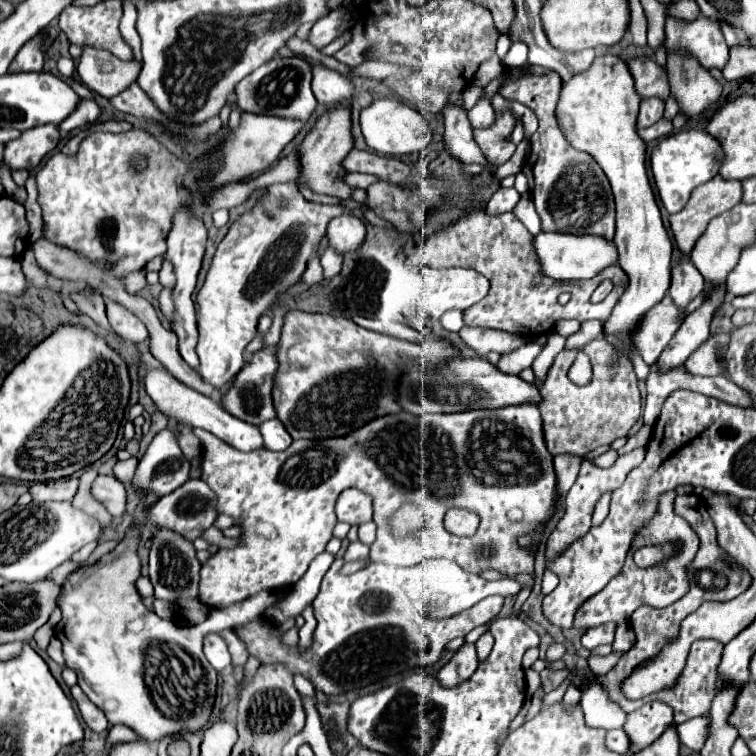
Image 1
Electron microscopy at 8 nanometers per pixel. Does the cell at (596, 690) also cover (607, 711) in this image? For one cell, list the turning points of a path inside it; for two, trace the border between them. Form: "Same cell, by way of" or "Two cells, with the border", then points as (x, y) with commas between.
Same cell, by way of (601, 702)

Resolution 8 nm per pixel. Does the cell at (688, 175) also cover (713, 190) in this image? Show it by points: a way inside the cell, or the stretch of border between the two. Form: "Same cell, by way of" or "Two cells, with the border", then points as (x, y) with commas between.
Two cells, with the border (671, 214), (683, 211), (691, 199), (692, 191), (695, 191), (696, 187), (707, 183), (718, 175)

